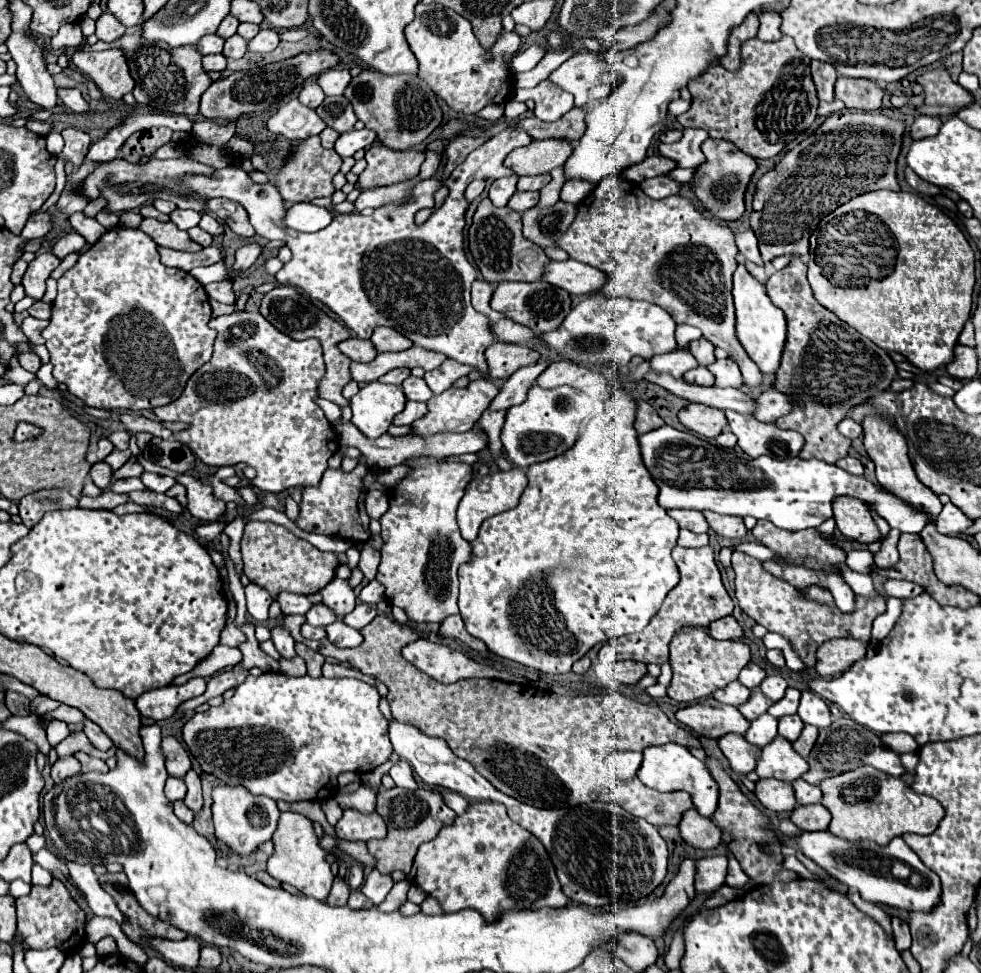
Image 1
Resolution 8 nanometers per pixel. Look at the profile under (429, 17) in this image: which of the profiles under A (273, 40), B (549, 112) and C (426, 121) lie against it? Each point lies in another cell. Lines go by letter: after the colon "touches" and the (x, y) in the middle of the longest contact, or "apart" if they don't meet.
A: apart
B: touches (512, 93)
C: touches (428, 84)

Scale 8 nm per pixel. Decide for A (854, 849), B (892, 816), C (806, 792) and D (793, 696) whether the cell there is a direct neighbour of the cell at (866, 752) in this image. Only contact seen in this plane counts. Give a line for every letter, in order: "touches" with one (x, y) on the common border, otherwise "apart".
A: apart
B: touches (861, 766)
C: touches (809, 782)
D: apart

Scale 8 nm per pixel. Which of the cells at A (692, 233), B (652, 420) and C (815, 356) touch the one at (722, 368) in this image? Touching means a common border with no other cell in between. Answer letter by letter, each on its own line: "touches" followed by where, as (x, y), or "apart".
A: touches (738, 368)
B: apart
C: apart

